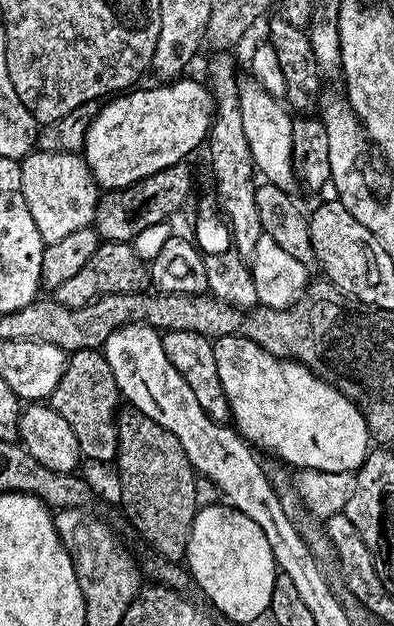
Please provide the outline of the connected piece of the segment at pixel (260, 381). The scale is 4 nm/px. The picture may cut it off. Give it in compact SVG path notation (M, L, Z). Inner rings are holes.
M240 334L221 335L213 340L213 348L219 381L223 381L223 393L229 402L232 426L246 443L262 452L270 451L275 458L290 463L293 469L353 473L363 465L365 456L371 450L369 422L338 387L326 379L320 379L310 367L303 367L292 359L275 357L255 341Z

